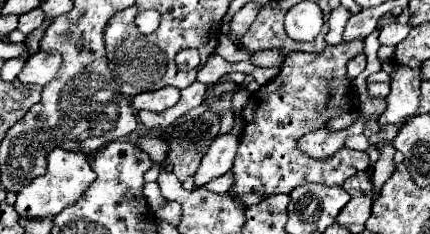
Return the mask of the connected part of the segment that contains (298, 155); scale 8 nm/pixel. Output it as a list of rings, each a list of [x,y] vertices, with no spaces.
[[[363,41],[349,45],[325,47],[321,53],[293,51],[285,57],[283,67],[275,79],[261,85],[241,111],[243,133],[239,139],[237,157],[233,163],[235,183],[231,191],[235,195],[261,193],[277,195],[291,193],[299,185],[343,185],[351,175],[371,167],[369,155],[343,147],[335,157],[327,161],[315,161],[297,149],[297,139],[309,131],[317,131],[327,125],[329,119],[341,117],[353,109],[351,83],[345,77],[347,61],[363,53]]]

